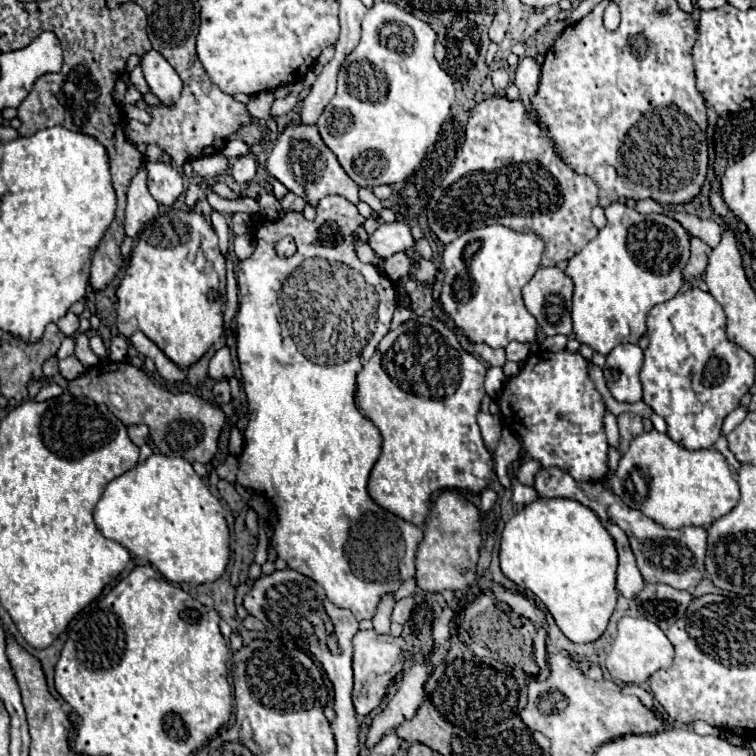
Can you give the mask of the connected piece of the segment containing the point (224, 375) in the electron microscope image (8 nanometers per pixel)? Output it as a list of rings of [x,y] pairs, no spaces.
[[[222,347],[220,351],[216,351],[216,355],[210,359],[208,375],[212,379],[230,379],[234,375],[232,355],[230,355],[230,349],[228,347]]]

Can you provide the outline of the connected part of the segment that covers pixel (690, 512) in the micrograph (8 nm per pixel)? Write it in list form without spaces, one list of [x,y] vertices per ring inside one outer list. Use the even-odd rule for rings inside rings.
[[[658,431],[638,435],[630,443],[630,449],[620,457],[618,469],[604,477],[602,483],[626,505],[640,509],[664,529],[710,527],[716,519],[730,513],[740,497],[738,483],[734,481],[726,459],[716,449],[692,453]]]

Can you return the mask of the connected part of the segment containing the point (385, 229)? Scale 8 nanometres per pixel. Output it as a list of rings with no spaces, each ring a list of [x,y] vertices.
[[[394,221],[390,225],[382,223],[372,235],[368,235],[368,245],[376,253],[376,257],[386,259],[398,251],[408,251],[414,241],[410,235],[410,227],[406,223]]]

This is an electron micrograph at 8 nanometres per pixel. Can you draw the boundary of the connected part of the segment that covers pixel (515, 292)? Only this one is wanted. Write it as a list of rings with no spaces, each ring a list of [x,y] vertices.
[[[500,225],[466,231],[464,235],[460,235],[460,239],[446,245],[440,265],[440,271],[444,273],[440,305],[470,343],[486,343],[488,347],[506,347],[510,341],[532,343],[536,339],[536,319],[526,311],[522,303],[522,287],[538,271],[542,251],[544,243],[538,235],[516,233]]]

